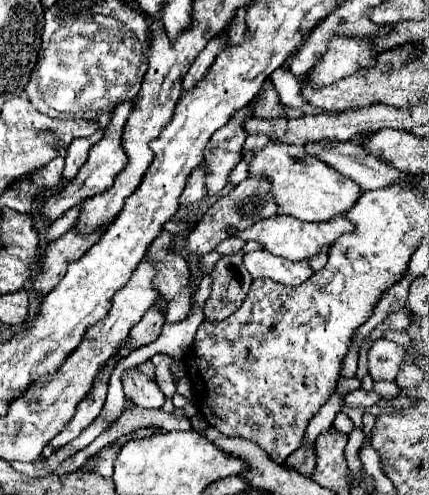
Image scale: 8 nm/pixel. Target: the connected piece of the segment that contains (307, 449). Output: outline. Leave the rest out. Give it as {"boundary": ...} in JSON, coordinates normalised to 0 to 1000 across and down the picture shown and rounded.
{"boundary":[[[699,897],[699,905],[690,913],[681,913],[667,933],[662,933],[667,949],[685,949],[695,958],[709,962],[732,962],[737,949],[737,901],[718,901],[718,897]]]}

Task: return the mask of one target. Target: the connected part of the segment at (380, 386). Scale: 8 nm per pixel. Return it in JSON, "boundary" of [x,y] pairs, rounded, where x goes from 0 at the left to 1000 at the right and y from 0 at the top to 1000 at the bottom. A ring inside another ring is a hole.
{"boundary":[[[876,772],[872,776],[872,788],[881,792],[881,800],[890,804],[890,808],[923,808],[928,800],[932,800],[932,784],[928,784],[928,776],[923,772]]]}

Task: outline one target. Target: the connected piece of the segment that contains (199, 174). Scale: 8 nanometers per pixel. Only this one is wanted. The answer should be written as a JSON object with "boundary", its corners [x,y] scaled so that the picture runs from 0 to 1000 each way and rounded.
{"boundary":[[[476,331],[448,343],[448,352],[434,360],[434,380],[420,396],[424,416],[448,416],[476,400]]]}

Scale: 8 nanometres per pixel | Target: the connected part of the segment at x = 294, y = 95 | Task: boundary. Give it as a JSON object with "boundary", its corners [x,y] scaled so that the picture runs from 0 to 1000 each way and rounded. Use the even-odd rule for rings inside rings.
{"boundary":[[[643,141],[629,158],[634,158],[634,170],[643,174],[653,206],[662,214],[699,218],[709,230],[774,230],[774,226],[760,226],[760,222],[741,222],[737,214],[727,214],[727,210],[718,210],[699,198],[699,162],[681,145]]]}

